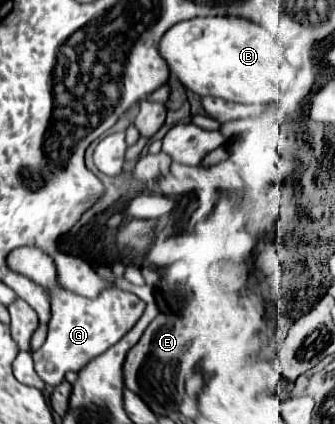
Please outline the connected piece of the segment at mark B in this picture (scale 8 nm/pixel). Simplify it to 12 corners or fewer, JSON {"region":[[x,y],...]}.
{"region":[[234,16],[182,20],[158,52],[186,90],[270,104],[284,48]]}

